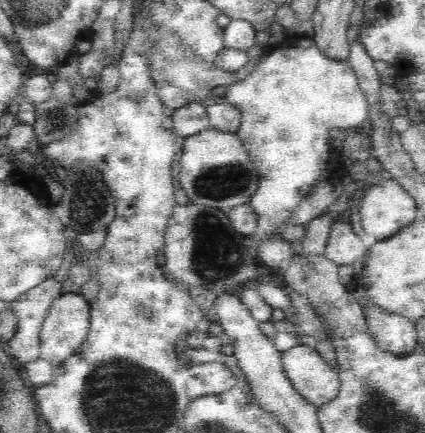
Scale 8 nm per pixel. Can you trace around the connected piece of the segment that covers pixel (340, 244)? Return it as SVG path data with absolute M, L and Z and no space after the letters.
M333 220L328 234L328 244L324 254L338 266L354 264L366 256L367 247L360 240L360 234L352 231L348 223Z

